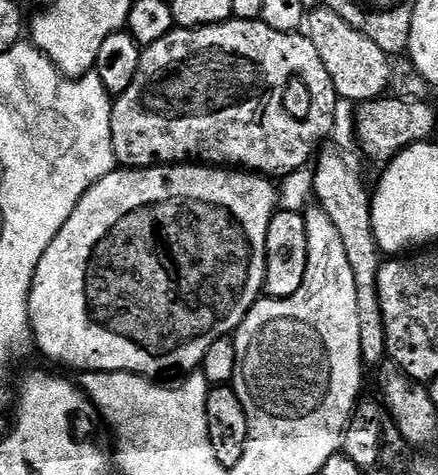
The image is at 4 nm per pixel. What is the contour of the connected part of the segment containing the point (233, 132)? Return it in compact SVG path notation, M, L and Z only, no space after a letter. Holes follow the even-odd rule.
M233 18L226 20L224 24L209 24L205 28L174 27L173 31L168 32L163 38L159 38L159 42L148 45L142 51L139 70L135 70L135 78L131 78L131 86L127 86L125 93L113 100L113 113L111 114L113 159L121 168L155 168L171 164L199 164L202 166L228 166L233 170L264 174L269 178L284 178L306 167L314 159L315 149L330 135L330 121L324 120L321 116L328 117L331 110L336 108L339 103L339 97L332 87L331 74L327 74L327 66L323 66L319 54L315 54L315 46L311 46L308 35L302 34L300 31L280 32L279 30L271 30L271 26L267 26L262 19L242 20L238 23ZM297 75L301 75L303 83L309 84L309 92L313 95L313 112L317 116L311 117L310 120L296 120L285 109L285 87L288 86L289 79Z

